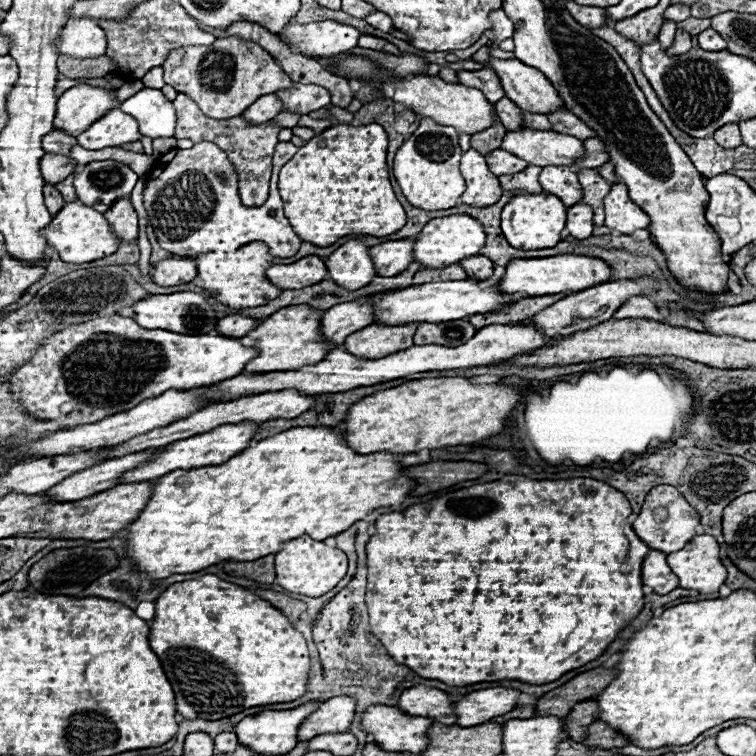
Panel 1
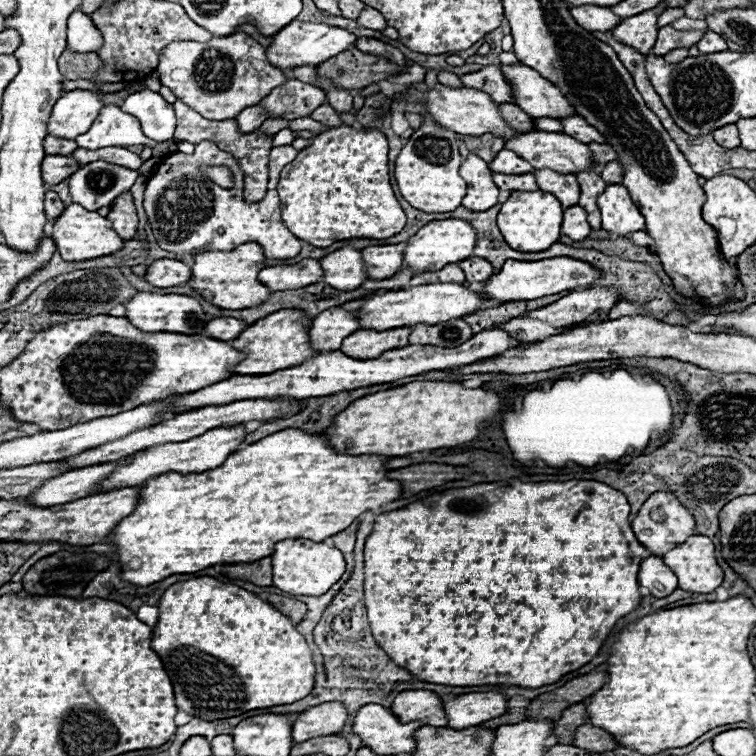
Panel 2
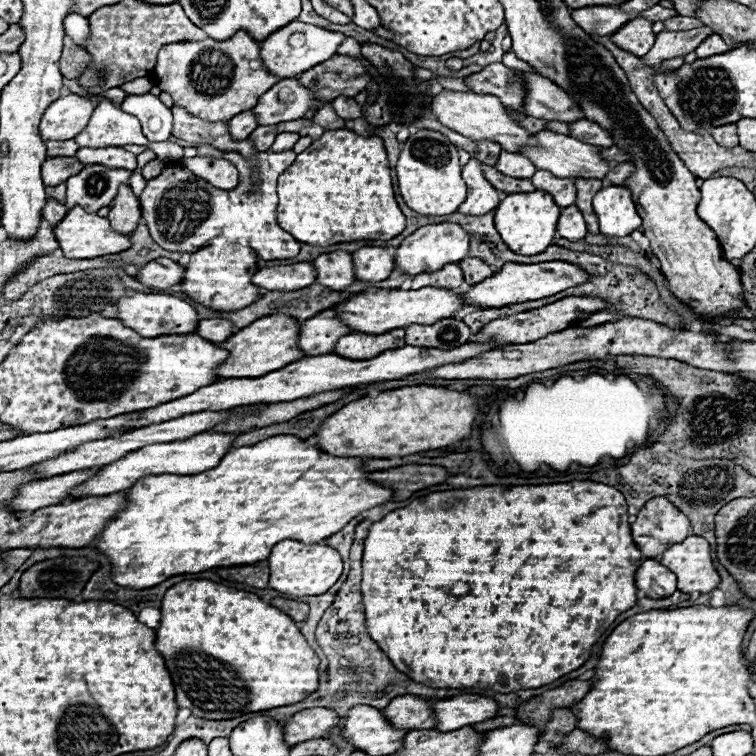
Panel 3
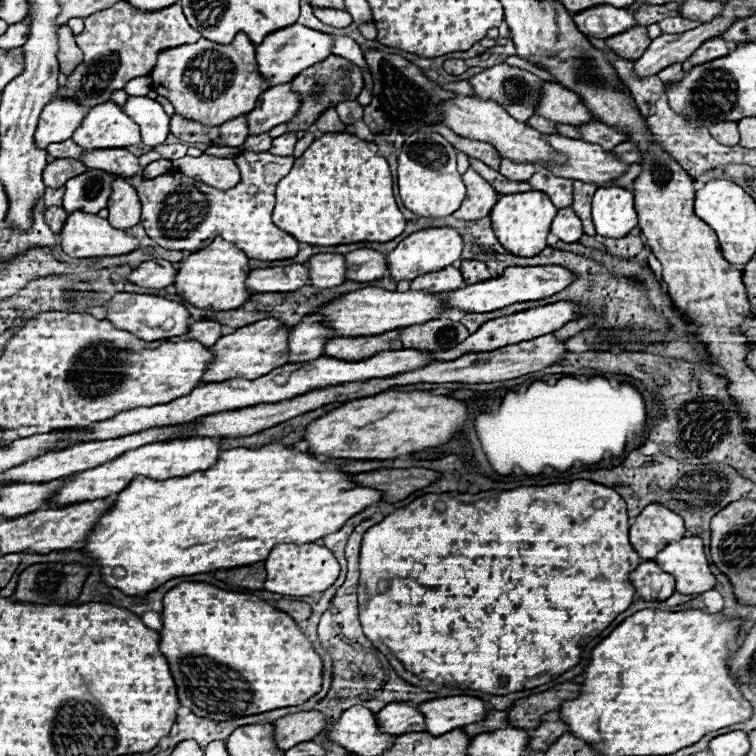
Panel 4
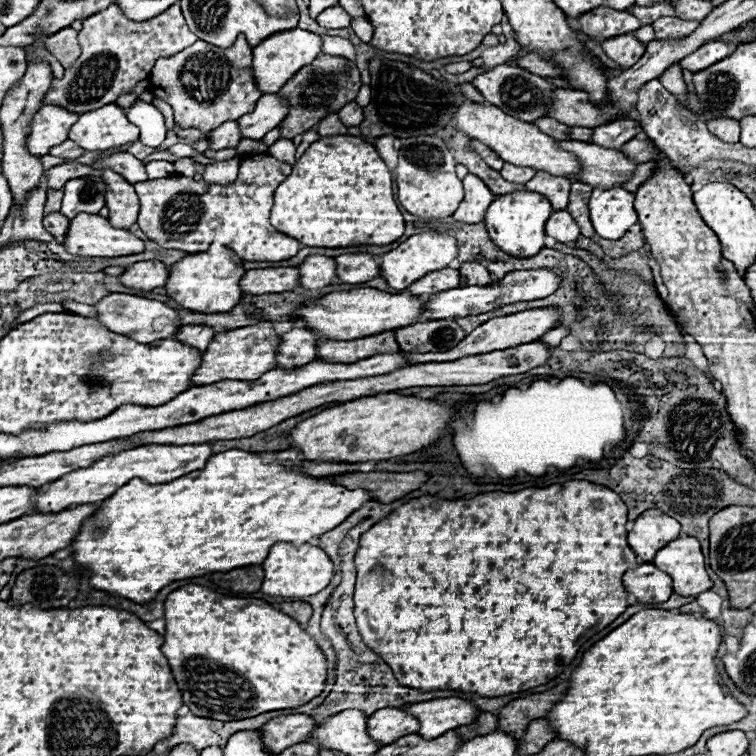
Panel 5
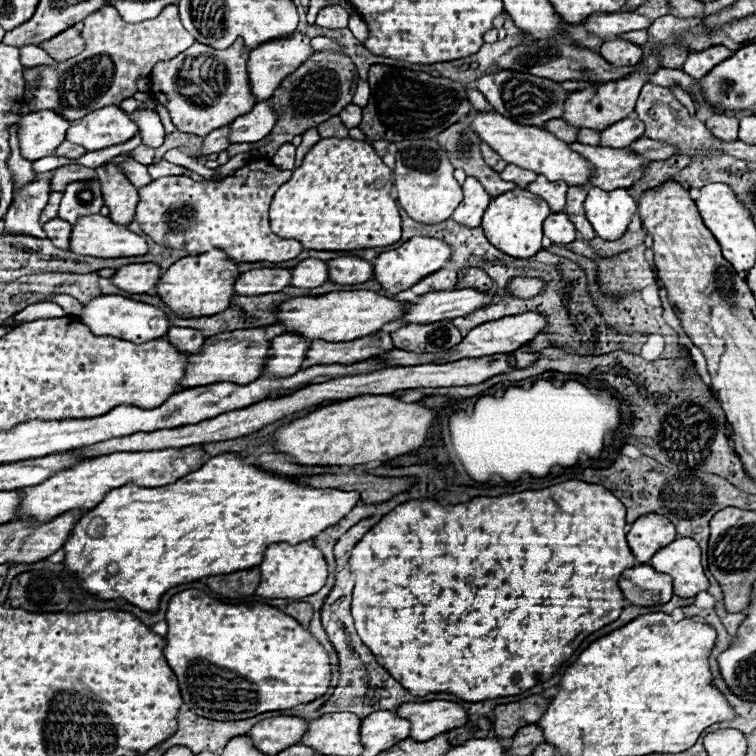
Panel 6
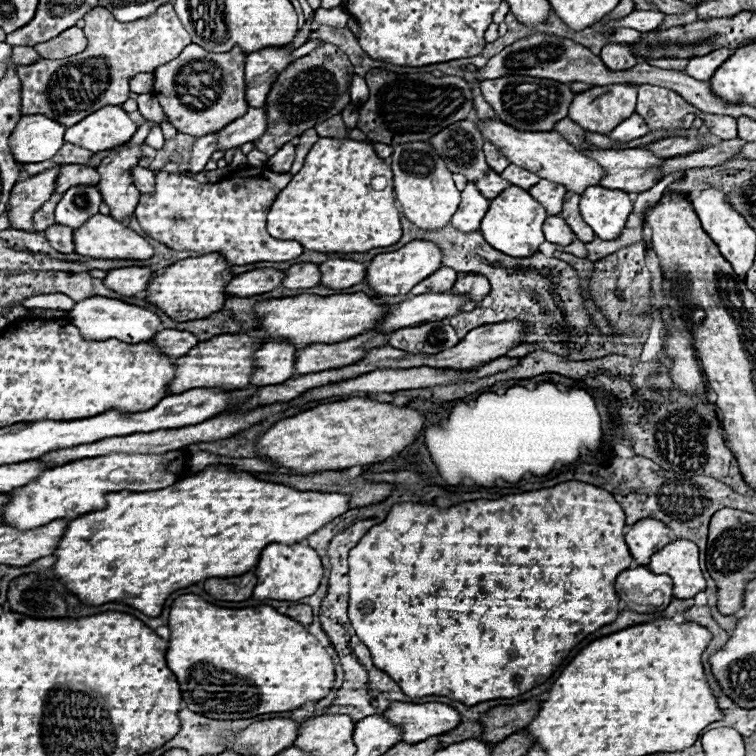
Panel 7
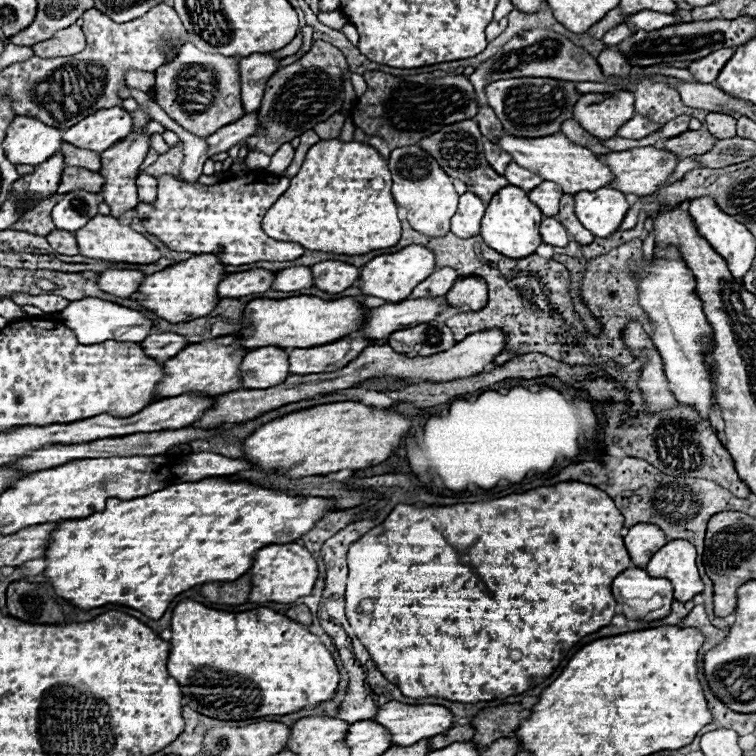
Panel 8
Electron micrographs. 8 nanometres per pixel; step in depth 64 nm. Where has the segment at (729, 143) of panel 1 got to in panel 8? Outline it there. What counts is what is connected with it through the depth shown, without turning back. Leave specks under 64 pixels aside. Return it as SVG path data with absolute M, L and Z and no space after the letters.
M712 112L706 116L706 126L708 126L708 132L720 140L736 136L736 118L732 116Z

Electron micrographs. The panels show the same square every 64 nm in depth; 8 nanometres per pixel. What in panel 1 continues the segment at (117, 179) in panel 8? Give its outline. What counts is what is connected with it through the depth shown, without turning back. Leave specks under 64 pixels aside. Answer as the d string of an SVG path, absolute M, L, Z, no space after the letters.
M130 198L116 200L104 218L114 230L114 236L122 242L136 242L138 240L138 214L134 212Z

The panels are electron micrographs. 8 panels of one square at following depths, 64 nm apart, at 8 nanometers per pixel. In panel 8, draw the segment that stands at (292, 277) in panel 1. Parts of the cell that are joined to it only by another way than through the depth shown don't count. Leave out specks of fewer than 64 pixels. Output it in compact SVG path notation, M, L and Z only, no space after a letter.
M250 270L250 272L238 272L228 274L220 282L220 298L242 298L250 294L262 294L272 288L276 274L270 270Z

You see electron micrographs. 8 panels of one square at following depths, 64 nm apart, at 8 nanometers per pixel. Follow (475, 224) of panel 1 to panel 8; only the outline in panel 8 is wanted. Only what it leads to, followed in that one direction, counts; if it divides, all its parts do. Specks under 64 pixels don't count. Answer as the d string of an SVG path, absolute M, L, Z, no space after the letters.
M412 244L402 248L400 252L394 254L382 254L376 256L374 260L370 260L360 274L360 288L364 294L370 296L378 296L384 298L388 302L400 302L406 300L410 296L410 292L416 288L416 284L420 284L426 276L430 276L436 268L436 256L430 248L420 246L420 244Z

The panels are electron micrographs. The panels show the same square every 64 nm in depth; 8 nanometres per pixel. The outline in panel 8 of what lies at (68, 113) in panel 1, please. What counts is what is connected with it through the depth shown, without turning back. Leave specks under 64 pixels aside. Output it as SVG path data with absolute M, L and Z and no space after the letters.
M16 116L4 138L4 152L14 164L38 166L52 158L60 146L62 130L28 116Z

